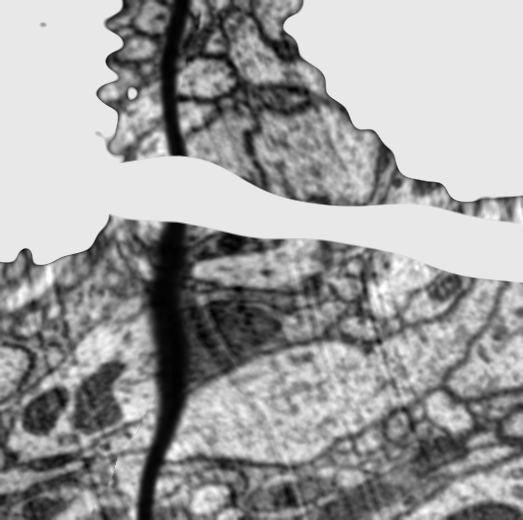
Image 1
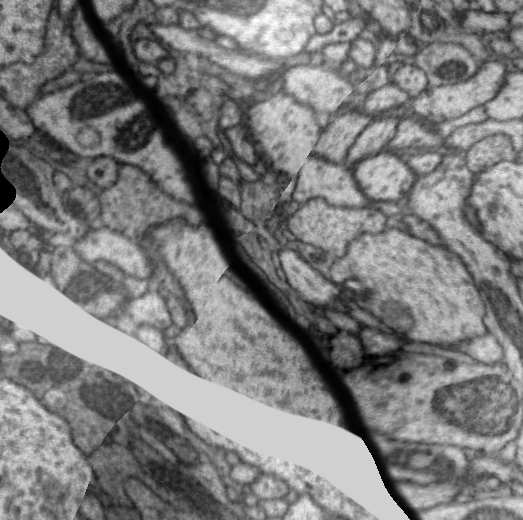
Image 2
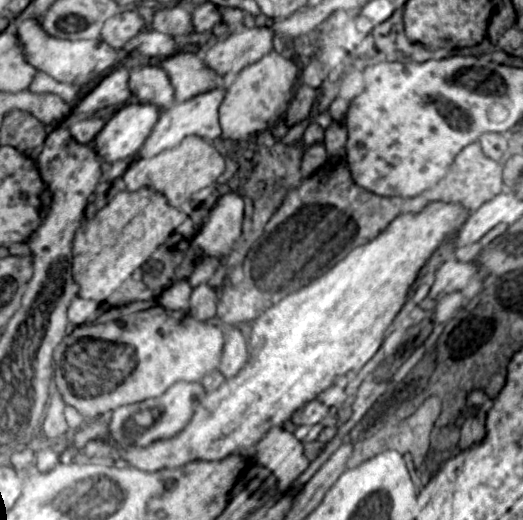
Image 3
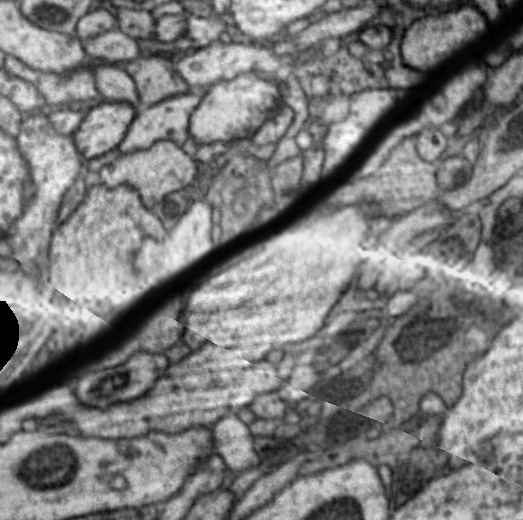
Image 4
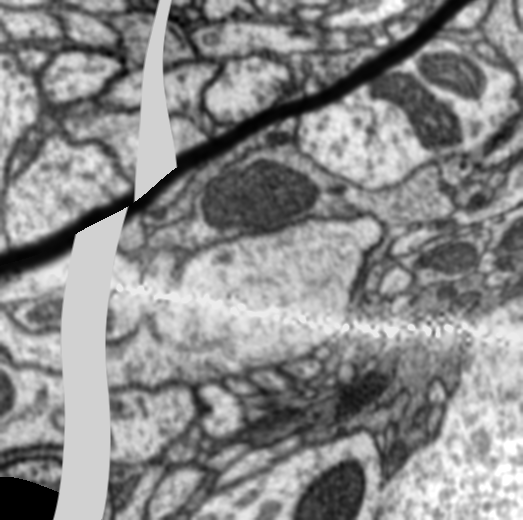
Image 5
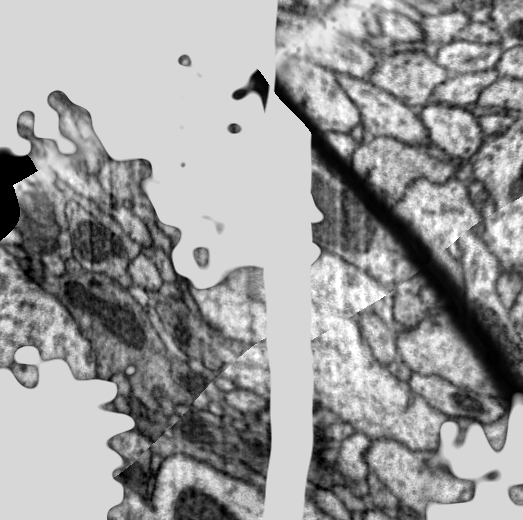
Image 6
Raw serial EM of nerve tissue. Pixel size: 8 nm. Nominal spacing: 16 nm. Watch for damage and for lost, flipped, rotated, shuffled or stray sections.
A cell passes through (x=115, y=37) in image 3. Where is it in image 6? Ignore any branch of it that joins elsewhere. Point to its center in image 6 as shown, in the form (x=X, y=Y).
(x=481, y=33)

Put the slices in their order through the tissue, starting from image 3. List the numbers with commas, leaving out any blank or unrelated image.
3, 2, 4, 1, 5, 6

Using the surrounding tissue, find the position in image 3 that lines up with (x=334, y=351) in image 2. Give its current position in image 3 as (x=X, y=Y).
(x=212, y=304)

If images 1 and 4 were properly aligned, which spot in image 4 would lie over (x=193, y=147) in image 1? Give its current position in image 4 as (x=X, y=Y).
(x=169, y=149)

